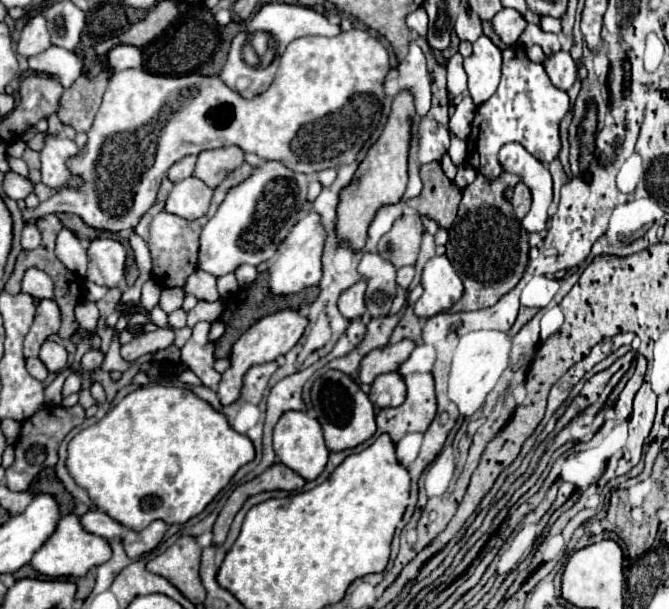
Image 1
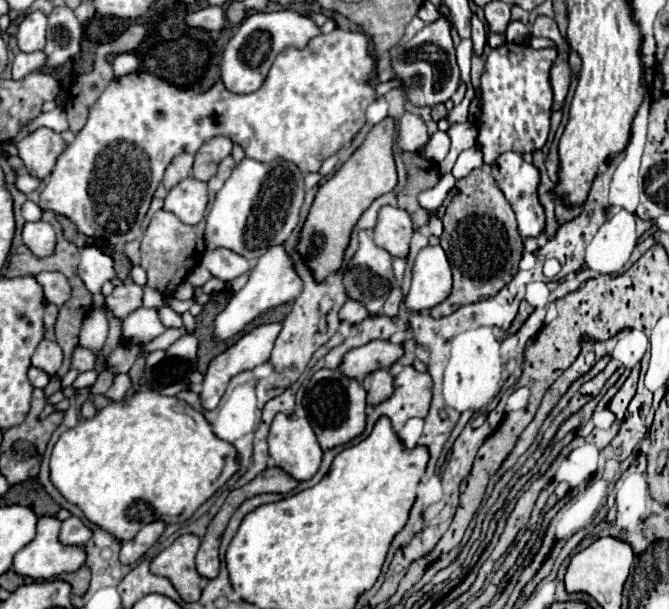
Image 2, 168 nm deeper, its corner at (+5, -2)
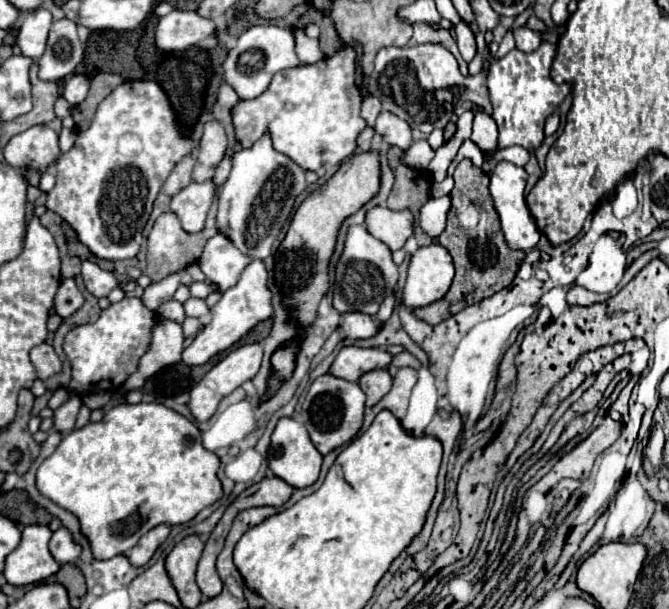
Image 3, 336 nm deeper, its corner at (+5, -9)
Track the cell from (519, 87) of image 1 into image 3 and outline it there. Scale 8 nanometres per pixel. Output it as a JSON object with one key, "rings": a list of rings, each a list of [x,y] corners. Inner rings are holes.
{"rings":[[[541,43],[537,51],[523,53],[519,49],[509,51],[505,57],[495,59],[487,71],[487,87],[489,87],[489,101],[493,103],[491,117],[499,127],[499,141],[497,147],[511,147],[521,145],[527,151],[535,151],[541,147],[545,135],[543,125],[545,119],[555,111],[557,105],[571,92],[569,83],[553,83],[549,77],[551,63],[555,59],[555,45]]]}

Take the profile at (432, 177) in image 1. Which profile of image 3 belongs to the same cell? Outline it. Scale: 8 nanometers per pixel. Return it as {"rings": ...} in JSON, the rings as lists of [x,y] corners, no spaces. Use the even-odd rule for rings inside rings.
{"rings":[[[391,147],[387,153],[389,165],[395,171],[395,187],[387,199],[387,207],[397,211],[409,209],[415,219],[413,225],[419,245],[431,245],[433,239],[429,239],[419,227],[419,209],[431,197],[431,175],[427,171],[405,167],[405,163],[401,163],[401,155],[403,151],[399,147]]]}

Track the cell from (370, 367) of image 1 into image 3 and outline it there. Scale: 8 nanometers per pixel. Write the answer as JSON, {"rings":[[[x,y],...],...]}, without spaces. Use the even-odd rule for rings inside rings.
{"rings":[[[343,347],[331,365],[331,375],[357,381],[363,373],[373,369],[387,369],[393,355],[385,349],[363,349],[363,347]]]}

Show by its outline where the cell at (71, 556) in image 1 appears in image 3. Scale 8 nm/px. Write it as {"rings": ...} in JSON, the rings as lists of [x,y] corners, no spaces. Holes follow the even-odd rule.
{"rings":[[[45,525],[23,527],[19,547],[7,557],[3,577],[11,585],[33,585],[53,577],[59,563],[49,553],[51,529]]]}

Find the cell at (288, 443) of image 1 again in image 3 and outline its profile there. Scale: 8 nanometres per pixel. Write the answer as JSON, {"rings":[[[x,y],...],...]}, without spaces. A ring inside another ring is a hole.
{"rings":[[[283,417],[279,419],[273,435],[271,435],[271,447],[269,447],[269,469],[287,481],[291,487],[309,487],[317,481],[319,469],[321,469],[323,455],[313,447],[309,433],[305,431],[305,425],[291,419]]]}

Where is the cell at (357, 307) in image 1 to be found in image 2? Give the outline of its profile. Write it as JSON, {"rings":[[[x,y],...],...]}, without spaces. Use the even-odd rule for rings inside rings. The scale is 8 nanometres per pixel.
{"rings":[[[347,300],[339,312],[339,318],[349,322],[349,324],[359,324],[363,322],[365,318],[369,318],[371,314],[367,312],[367,308],[363,304],[357,304],[355,300]]]}

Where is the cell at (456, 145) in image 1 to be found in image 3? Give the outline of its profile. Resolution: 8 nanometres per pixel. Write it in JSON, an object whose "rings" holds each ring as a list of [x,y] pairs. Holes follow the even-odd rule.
{"rings":[[[431,197],[423,207],[421,207],[421,229],[431,237],[439,237],[441,231],[445,229],[447,223],[447,213],[451,209],[451,197]]]}

